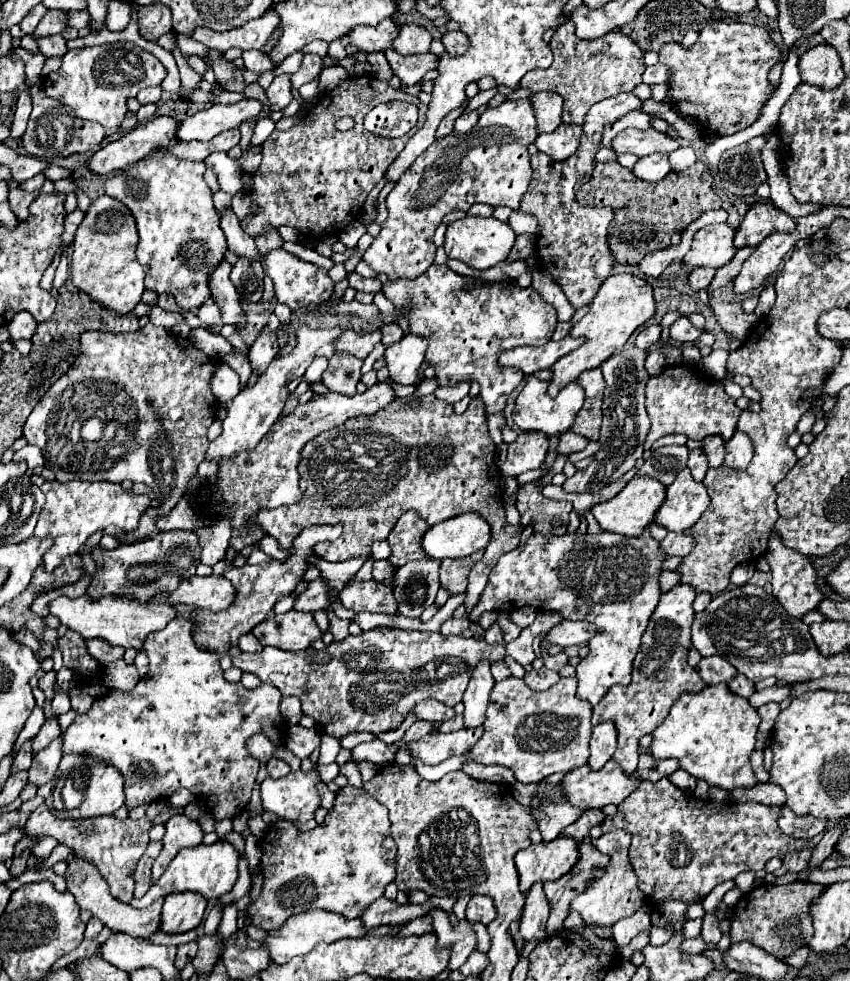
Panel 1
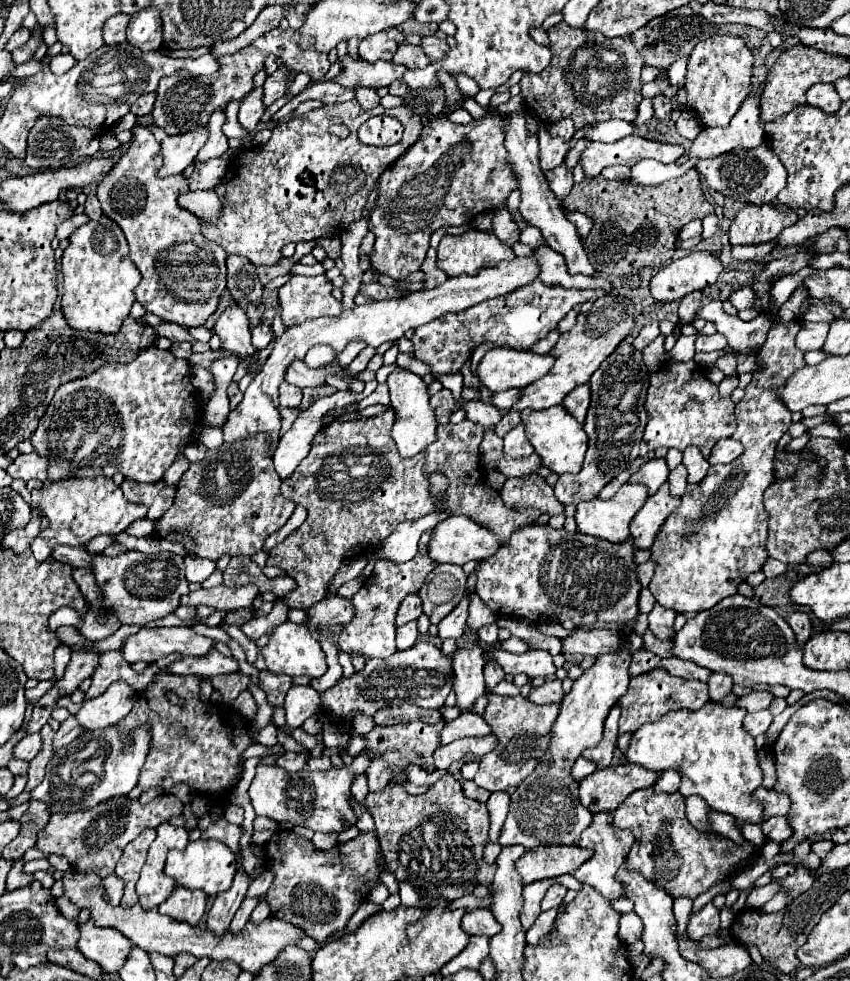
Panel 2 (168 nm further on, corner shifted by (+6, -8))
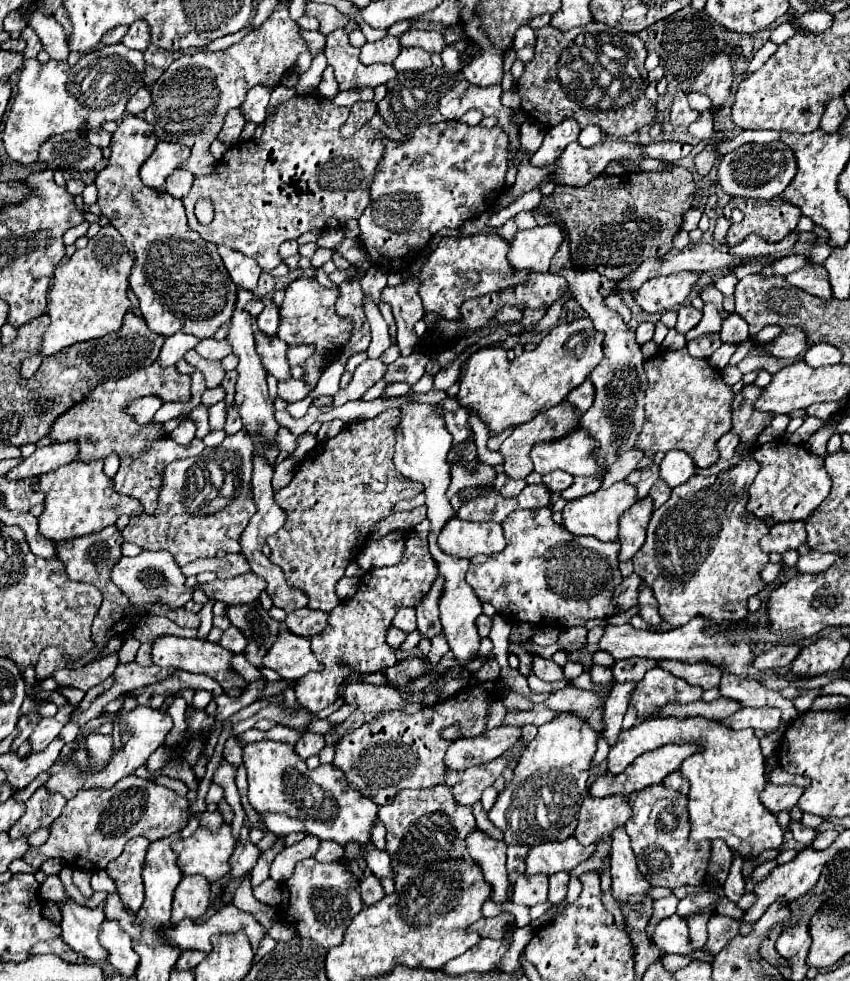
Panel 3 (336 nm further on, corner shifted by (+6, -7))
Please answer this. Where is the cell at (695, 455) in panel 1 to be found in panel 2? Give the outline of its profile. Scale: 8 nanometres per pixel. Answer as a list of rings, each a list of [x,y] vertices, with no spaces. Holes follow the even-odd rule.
[[[679,465],[677,469],[673,469],[673,471],[669,473],[667,483],[669,483],[669,491],[671,491],[675,497],[679,497],[679,495],[685,491],[685,487],[687,487],[687,481],[685,481],[685,467]]]

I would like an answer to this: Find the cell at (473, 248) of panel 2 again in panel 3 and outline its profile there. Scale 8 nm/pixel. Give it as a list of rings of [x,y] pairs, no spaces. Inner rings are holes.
[[[443,236],[435,252],[429,256],[427,264],[419,272],[421,288],[419,296],[423,300],[423,308],[427,312],[441,314],[445,318],[459,318],[459,308],[465,300],[499,292],[511,286],[517,286],[527,280],[527,276],[517,276],[507,260],[509,242],[501,240],[499,236],[467,236],[467,238],[453,238]]]

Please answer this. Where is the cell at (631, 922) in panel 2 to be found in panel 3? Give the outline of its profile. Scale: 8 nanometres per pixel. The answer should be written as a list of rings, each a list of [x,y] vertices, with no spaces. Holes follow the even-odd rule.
[[[609,889],[606,892],[601,892],[601,900],[609,912],[612,912],[614,916],[615,922],[617,922],[617,926],[621,928],[621,930],[625,930],[625,918],[623,918],[623,914],[621,914],[621,910],[617,905],[615,905],[615,899],[613,898],[611,894],[611,889]]]

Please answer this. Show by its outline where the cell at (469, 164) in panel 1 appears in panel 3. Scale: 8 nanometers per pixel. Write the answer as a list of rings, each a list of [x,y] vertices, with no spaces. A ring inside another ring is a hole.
[[[457,120],[417,128],[407,142],[389,140],[371,184],[371,202],[359,218],[359,240],[369,260],[375,266],[389,268],[391,272],[405,272],[441,228],[459,228],[469,218],[487,212],[489,200],[499,196],[505,186],[507,146],[509,138],[499,126],[487,130],[481,126],[467,126]]]

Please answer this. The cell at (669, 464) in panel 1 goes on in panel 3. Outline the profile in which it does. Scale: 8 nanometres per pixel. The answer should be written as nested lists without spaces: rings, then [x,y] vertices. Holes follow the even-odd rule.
[[[651,462],[647,468],[643,470],[633,470],[629,476],[627,476],[627,482],[629,484],[635,484],[637,486],[637,498],[645,498],[651,490],[651,486],[659,480],[659,466],[655,462]]]

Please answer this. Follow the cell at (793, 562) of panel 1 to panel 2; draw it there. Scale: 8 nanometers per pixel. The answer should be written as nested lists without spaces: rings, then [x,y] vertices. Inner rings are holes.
[[[791,611],[787,617],[787,623],[791,625],[793,633],[795,633],[795,645],[803,647],[807,643],[807,639],[811,637],[813,629],[811,629],[811,621],[807,617],[807,613],[803,611]]]

